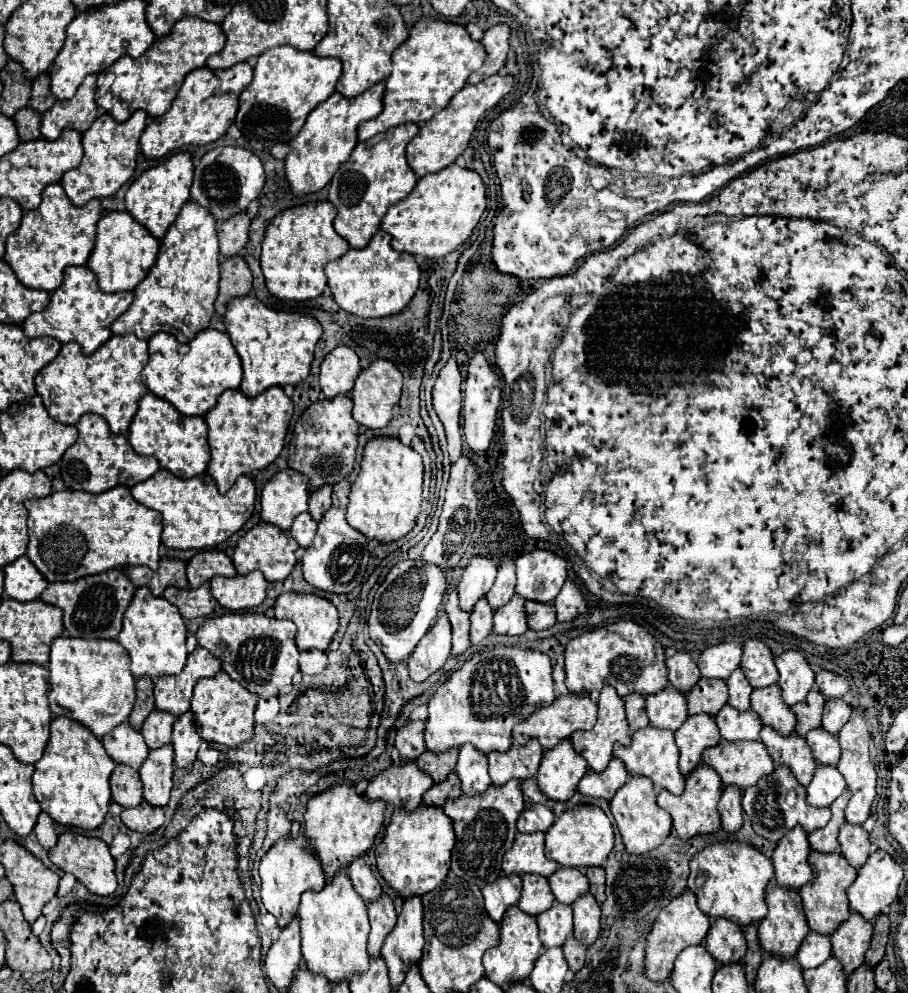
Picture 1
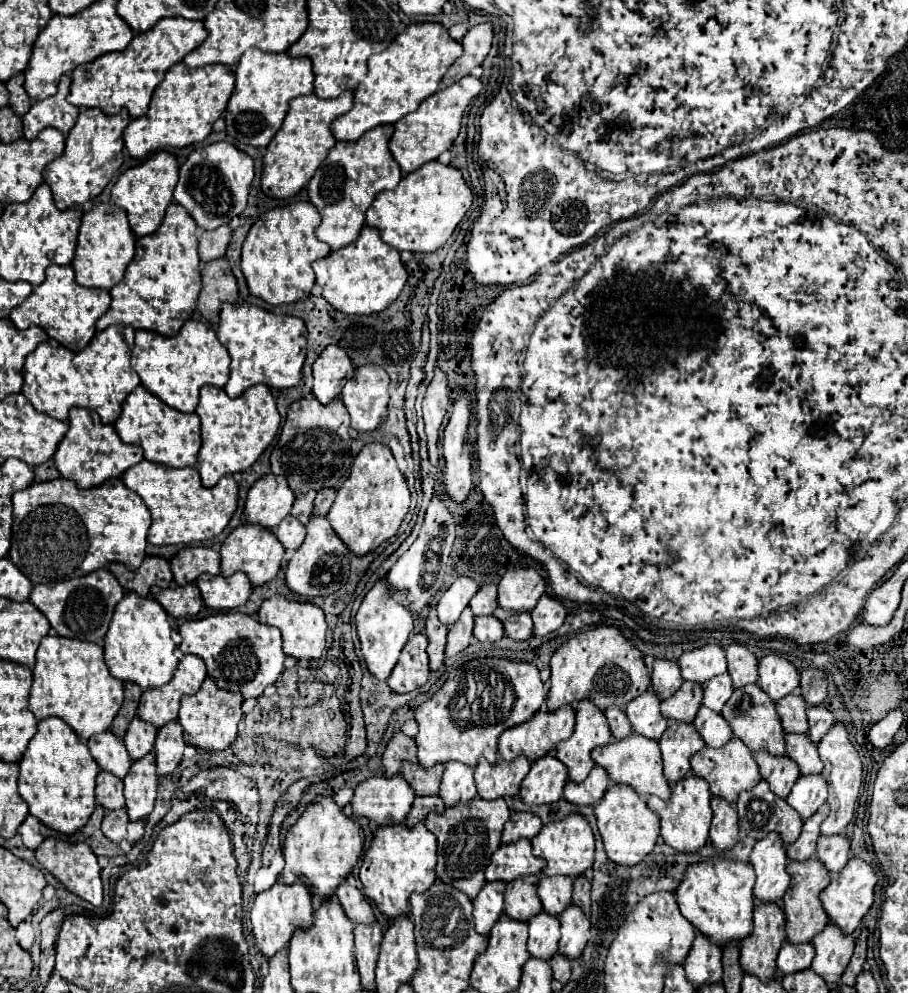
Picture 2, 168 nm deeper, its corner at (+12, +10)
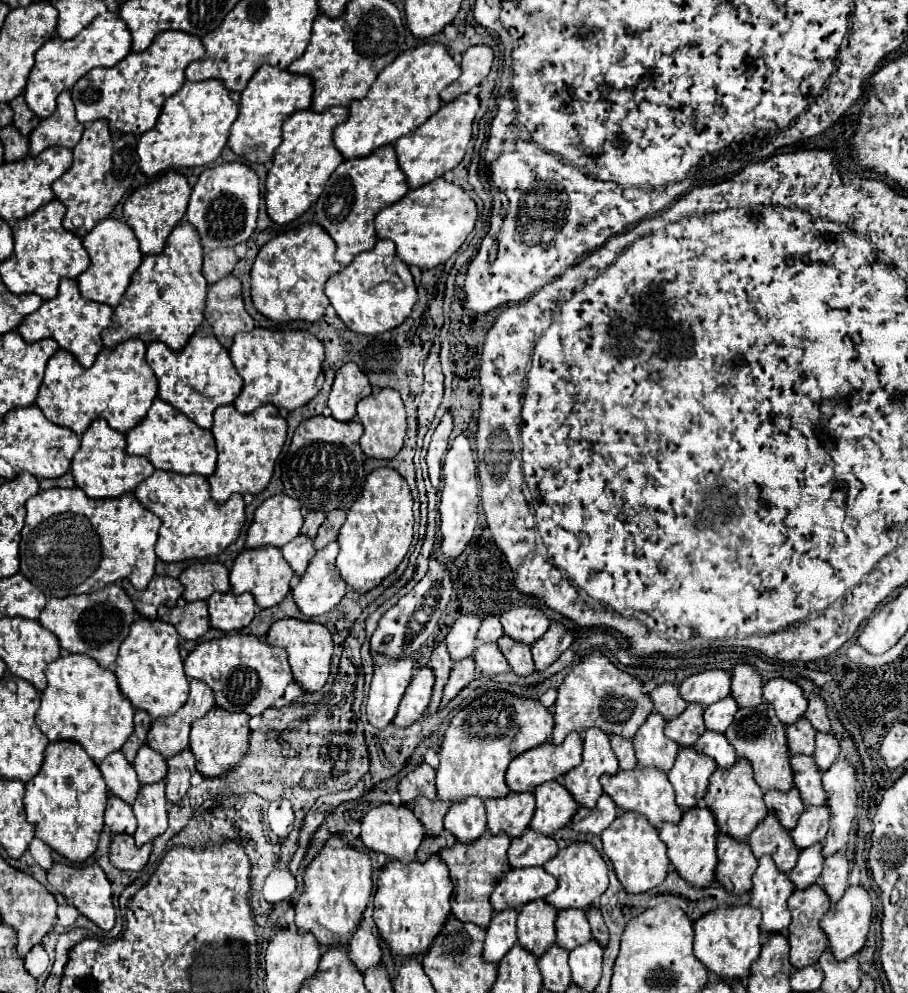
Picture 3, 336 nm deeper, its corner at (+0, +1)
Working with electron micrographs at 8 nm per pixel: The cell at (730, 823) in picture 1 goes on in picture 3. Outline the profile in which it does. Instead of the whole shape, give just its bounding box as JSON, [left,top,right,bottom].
[716,832,758,894]

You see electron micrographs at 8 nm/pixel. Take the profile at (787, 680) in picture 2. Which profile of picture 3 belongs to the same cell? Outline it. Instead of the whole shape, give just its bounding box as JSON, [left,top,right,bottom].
[764,678,808,726]

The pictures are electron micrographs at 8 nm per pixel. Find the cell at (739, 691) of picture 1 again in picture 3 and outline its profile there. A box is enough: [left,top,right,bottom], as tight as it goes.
[704,694,738,732]

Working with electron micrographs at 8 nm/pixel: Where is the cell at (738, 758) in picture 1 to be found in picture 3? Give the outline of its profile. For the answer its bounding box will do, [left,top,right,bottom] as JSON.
[704,758,768,840]

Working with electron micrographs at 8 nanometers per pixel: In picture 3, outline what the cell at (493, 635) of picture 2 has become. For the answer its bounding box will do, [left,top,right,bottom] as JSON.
[474,642,510,676]

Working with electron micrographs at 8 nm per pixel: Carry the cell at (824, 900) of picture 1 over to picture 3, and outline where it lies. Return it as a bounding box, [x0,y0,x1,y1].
[788,884,830,968]

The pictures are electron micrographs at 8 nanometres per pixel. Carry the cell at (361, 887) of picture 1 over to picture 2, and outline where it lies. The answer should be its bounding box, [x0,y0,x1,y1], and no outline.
[336,881,374,925]

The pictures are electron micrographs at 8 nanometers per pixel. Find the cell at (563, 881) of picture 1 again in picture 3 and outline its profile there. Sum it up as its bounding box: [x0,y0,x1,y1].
[556,908,592,950]

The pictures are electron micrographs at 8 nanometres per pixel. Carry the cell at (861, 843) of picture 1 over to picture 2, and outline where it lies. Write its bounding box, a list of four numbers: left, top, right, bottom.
[816,835,850,875]

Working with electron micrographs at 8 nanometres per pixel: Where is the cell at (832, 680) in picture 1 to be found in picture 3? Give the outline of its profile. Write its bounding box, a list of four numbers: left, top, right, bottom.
[806,694,830,732]

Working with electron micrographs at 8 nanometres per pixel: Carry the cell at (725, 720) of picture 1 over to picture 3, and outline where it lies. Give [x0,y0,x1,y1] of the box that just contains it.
[694,730,736,768]

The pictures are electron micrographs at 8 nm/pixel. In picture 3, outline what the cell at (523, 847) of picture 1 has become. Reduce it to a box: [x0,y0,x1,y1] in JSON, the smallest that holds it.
[490,866,556,910]

